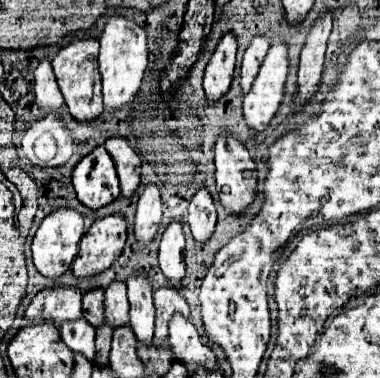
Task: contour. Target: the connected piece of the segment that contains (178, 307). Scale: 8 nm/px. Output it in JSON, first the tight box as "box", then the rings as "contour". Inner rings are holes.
{"box":[153,287,189,347],"contour":[[[161,287],[153,293],[153,303],[155,303],[155,337],[153,343],[159,347],[165,337],[167,337],[167,325],[175,313],[189,317],[189,305],[183,299],[179,291],[173,287]]]}

